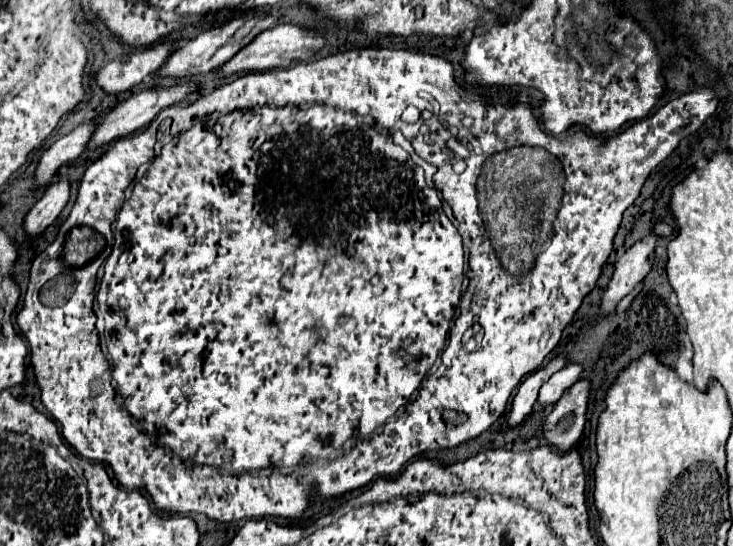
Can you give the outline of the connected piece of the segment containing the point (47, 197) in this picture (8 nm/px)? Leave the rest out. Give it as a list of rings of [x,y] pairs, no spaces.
[[[62,177],[60,181],[54,181],[46,189],[42,199],[26,215],[26,221],[24,221],[26,233],[32,237],[38,237],[50,223],[56,221],[56,217],[66,207],[68,199],[70,199],[70,179]]]

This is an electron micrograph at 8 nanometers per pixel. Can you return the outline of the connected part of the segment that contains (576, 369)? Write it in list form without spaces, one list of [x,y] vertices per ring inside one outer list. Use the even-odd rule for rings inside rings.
[[[568,363],[564,369],[554,373],[550,381],[540,389],[540,403],[556,403],[578,379],[582,373],[582,363]]]

